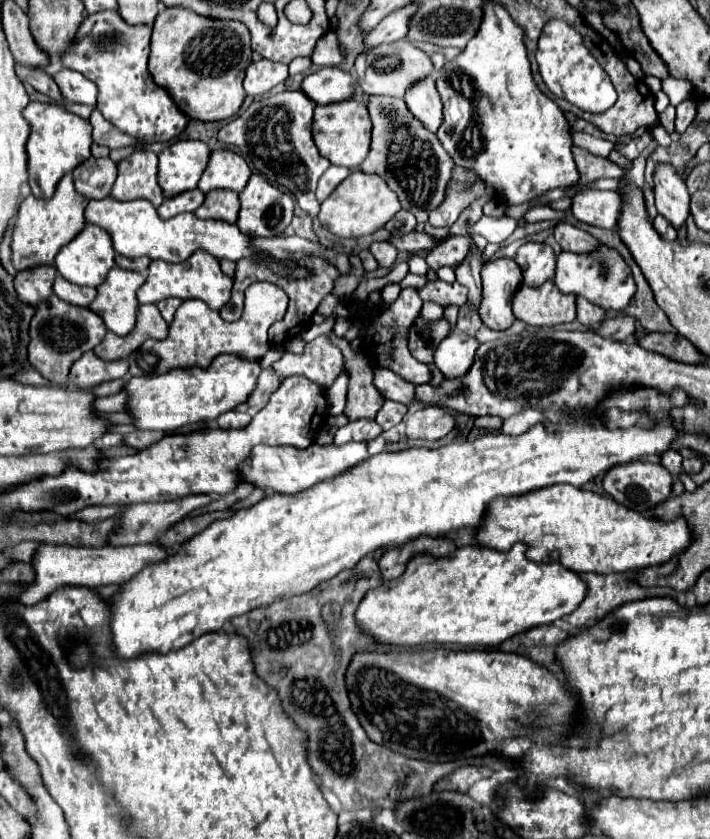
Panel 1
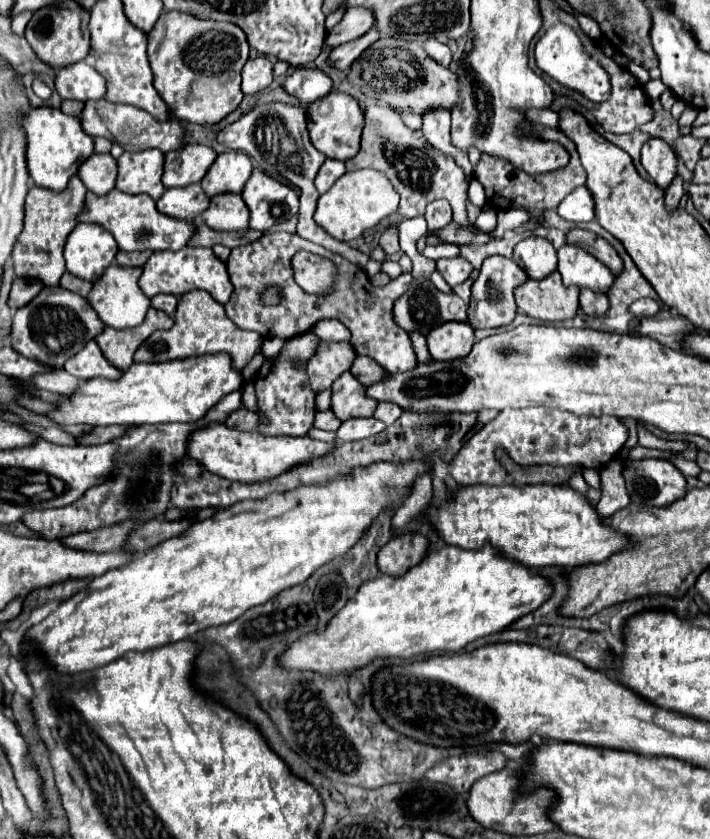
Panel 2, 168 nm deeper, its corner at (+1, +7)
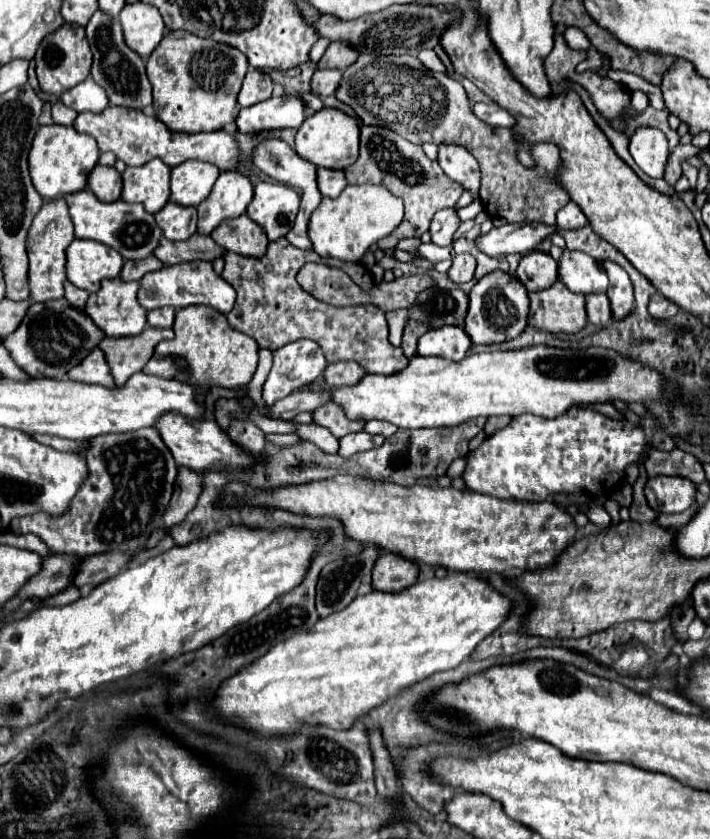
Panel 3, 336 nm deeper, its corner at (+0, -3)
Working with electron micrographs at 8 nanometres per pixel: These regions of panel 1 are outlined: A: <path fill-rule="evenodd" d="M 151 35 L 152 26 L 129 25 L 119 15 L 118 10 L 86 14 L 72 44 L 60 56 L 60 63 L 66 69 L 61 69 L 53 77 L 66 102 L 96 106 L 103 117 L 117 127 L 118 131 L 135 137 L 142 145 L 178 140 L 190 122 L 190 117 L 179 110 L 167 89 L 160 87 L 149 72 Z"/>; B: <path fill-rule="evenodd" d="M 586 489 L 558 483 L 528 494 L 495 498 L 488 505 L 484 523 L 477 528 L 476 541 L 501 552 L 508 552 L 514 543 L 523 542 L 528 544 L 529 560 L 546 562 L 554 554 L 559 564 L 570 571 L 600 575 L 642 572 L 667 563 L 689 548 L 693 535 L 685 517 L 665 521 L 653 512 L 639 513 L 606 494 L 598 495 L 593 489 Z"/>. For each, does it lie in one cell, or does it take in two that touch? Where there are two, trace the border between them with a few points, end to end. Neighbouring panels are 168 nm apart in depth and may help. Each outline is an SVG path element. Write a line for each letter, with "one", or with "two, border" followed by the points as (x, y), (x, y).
A: two, border (66, 68), (77, 70), (95, 84), (97, 89), (96, 105)
B: one

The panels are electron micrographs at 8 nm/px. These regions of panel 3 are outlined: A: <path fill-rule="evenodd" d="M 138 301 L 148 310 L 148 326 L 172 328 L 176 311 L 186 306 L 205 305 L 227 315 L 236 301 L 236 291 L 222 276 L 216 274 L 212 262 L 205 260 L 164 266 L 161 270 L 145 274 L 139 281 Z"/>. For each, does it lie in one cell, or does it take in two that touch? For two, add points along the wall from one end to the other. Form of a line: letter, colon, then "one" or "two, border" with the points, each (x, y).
A: two, border (148, 311), (167, 305), (171, 306), (175, 311)

